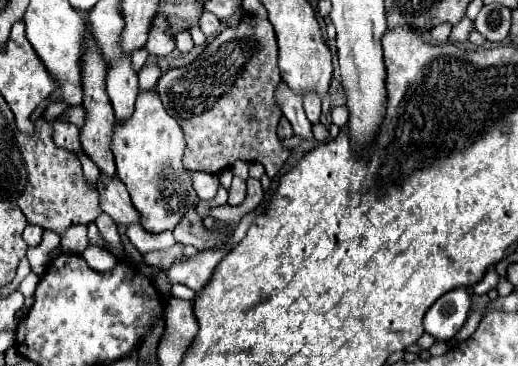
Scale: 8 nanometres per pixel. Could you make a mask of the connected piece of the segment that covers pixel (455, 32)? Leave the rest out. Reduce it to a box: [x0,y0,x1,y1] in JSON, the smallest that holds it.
[449,18,473,42]

